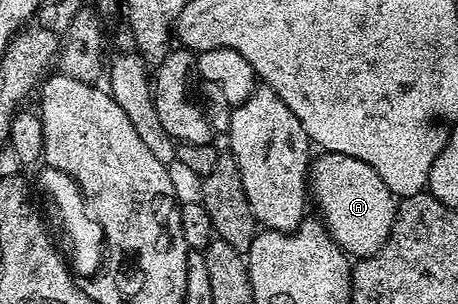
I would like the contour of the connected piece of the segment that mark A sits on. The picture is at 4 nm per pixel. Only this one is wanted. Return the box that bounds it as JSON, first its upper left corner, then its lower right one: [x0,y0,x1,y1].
[308,152,397,258]

